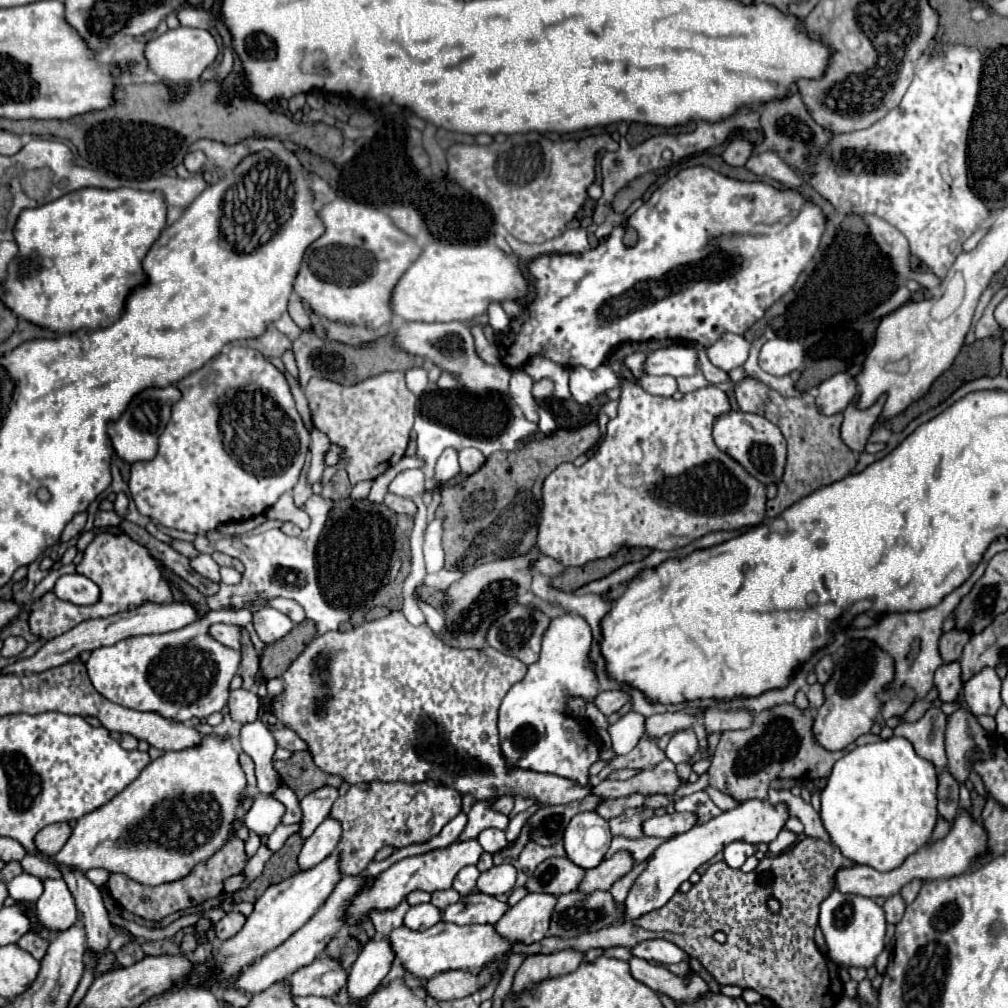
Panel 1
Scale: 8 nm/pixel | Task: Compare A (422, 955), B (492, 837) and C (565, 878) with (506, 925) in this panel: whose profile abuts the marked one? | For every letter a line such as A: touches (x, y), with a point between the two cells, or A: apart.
A: touches (500, 935)
B: apart
C: touches (542, 893)

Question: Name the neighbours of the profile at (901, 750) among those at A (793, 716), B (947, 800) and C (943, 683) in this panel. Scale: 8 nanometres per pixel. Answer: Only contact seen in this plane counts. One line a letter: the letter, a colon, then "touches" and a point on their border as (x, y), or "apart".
A: touches (846, 753)
B: touches (936, 793)
C: apart

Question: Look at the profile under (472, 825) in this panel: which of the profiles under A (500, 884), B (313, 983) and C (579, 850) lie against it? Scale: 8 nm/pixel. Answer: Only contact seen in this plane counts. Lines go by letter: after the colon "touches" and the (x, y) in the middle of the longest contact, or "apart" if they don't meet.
A: apart
B: apart
C: apart

